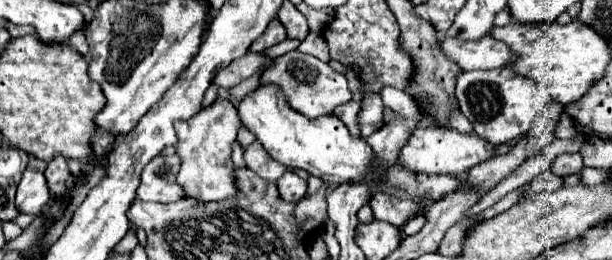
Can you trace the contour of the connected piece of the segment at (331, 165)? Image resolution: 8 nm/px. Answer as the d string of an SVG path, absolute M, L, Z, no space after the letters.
M260 84L238 104L242 124L256 136L264 150L286 168L304 168L324 182L342 184L356 182L370 174L372 150L362 138L352 138L346 124L336 116L320 116L316 120L298 114L286 106L286 96L274 84Z

